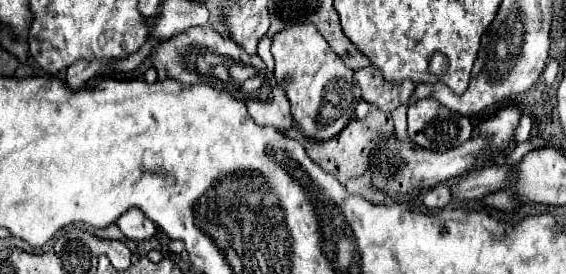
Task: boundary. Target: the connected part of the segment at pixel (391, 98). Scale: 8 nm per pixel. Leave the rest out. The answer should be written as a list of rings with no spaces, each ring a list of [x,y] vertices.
[[[374,65],[362,67],[354,71],[354,79],[358,81],[362,89],[362,99],[366,99],[370,105],[376,105],[378,109],[390,113],[402,103],[408,103],[414,91],[414,83],[388,83]]]

